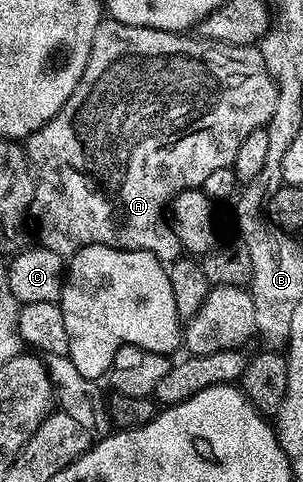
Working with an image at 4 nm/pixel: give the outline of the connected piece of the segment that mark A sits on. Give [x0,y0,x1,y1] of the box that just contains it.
[26,18,277,262]

